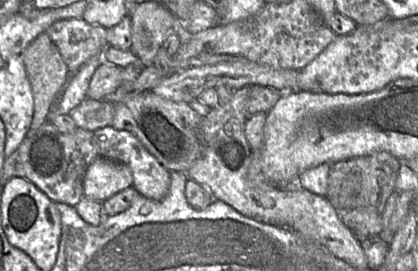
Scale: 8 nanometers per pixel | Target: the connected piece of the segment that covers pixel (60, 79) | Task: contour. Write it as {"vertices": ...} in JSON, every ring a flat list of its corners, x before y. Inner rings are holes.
{"vertices":[[46,33,34,38,22,51,21,57,34,98,34,113,29,131,35,131,48,119,47,113,51,105,61,97,64,85,68,84,69,71,57,47]]}

